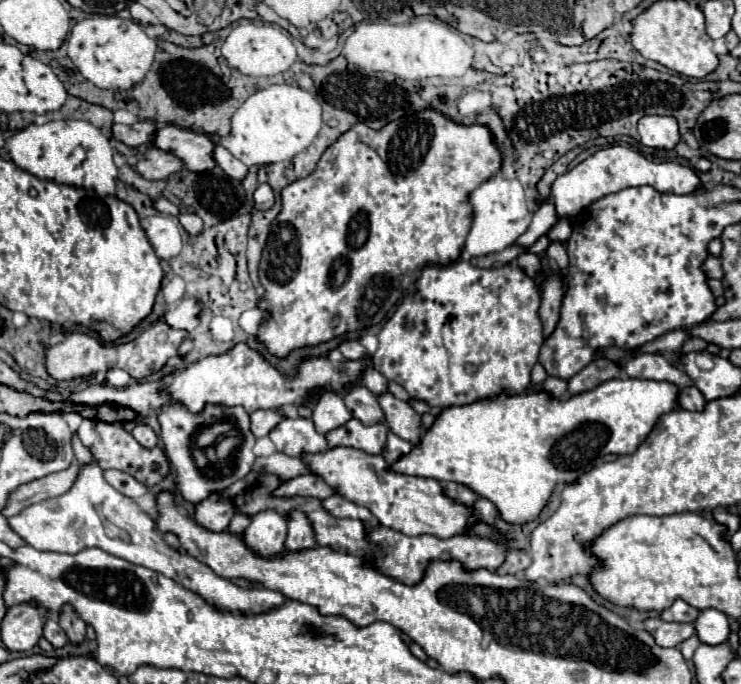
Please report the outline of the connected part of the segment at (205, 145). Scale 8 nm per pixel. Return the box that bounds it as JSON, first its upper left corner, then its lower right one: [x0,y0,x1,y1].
[151,125,215,171]

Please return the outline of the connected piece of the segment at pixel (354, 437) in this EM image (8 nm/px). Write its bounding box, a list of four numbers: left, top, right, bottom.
[325,419,387,455]

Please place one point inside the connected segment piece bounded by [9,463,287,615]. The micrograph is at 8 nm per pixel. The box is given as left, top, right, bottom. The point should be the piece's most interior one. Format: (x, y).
(74, 521)

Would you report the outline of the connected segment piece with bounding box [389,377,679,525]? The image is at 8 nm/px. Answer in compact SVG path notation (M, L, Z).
M611 379L611 381L605 381L601 385L597 385L595 389L591 391L585 391L585 393L579 393L579 395L573 395L569 399L557 399L553 395L547 395L547 391L527 391L527 393L519 393L519 395L507 395L507 393L501 393L497 395L495 399L479 399L475 403L469 403L469 405L453 405L453 407L445 407L433 421L433 425L421 435L419 443L413 445L413 449L407 453L407 455L401 455L395 463L389 465L389 471L395 471L395 473L405 473L405 475L423 475L423 477L431 477L431 479L437 479L437 481L455 481L455 483L461 483L465 487L469 487L471 491L475 491L479 497L483 499L489 499L497 511L499 511L499 517L511 525L523 525L523 523L529 523L529 521L535 521L539 517L539 513L543 511L543 507L549 503L549 497L555 489L557 483L575 483L579 479L581 473L585 473L589 469L589 465L593 463L593 459L597 457L603 457L607 453L615 453L615 455L631 455L633 451L637 451L637 447L643 443L645 435L649 435L649 431L655 427L657 419L663 415L663 413L669 413L671 409L677 407L677 387L673 383L667 383L667 381L647 381L647 379Z

